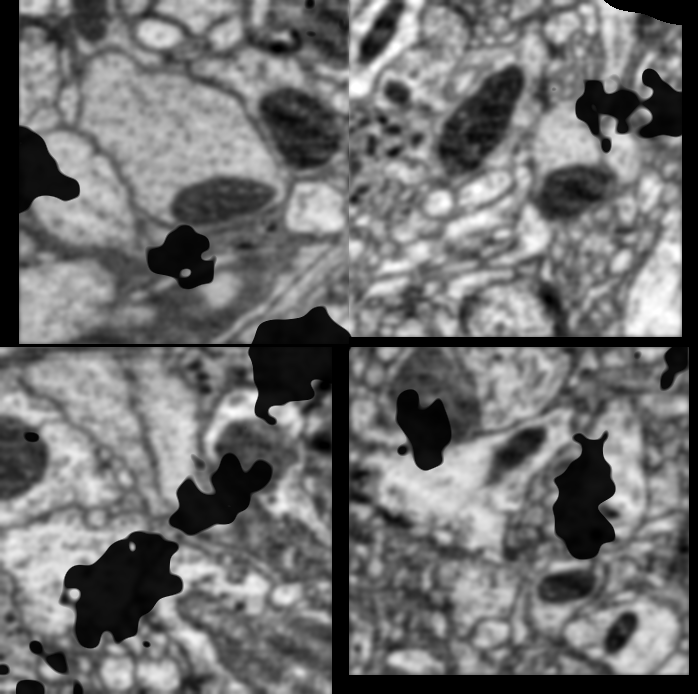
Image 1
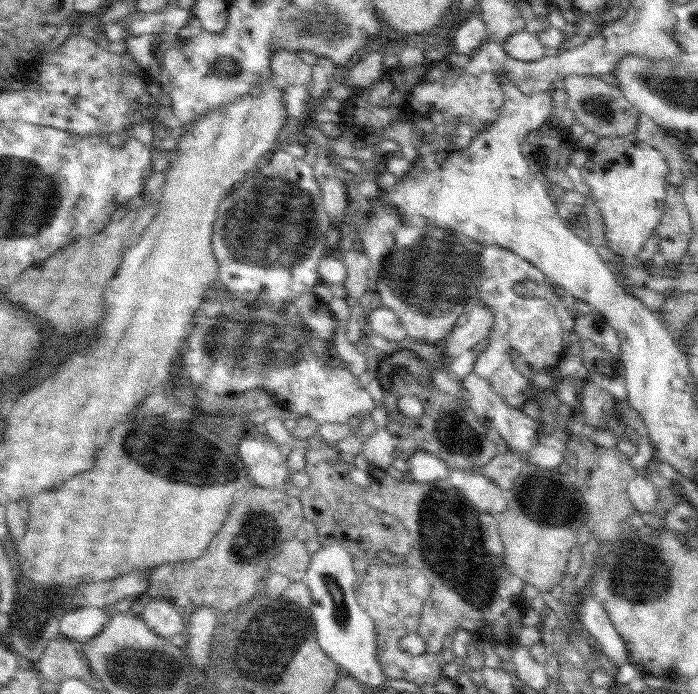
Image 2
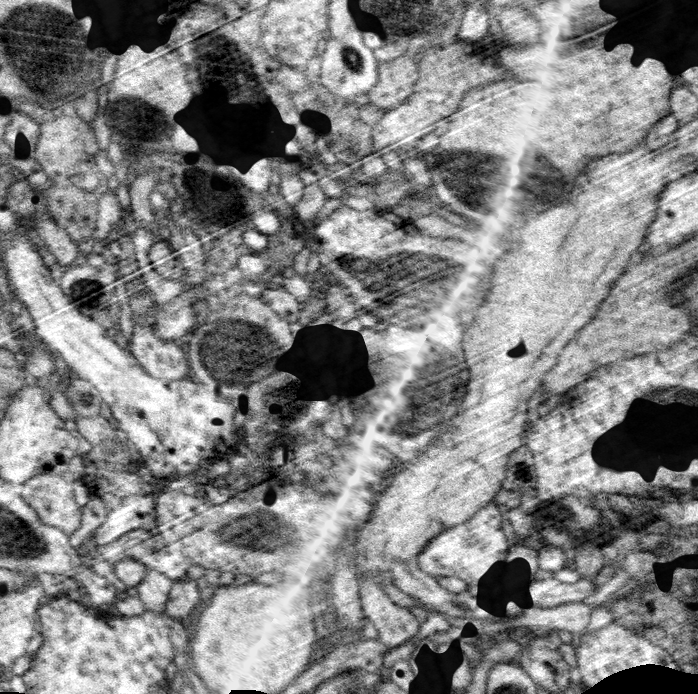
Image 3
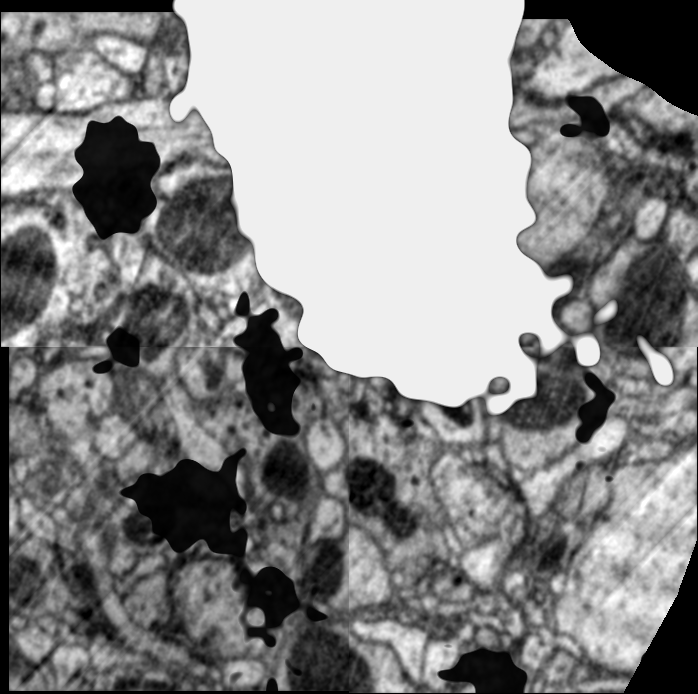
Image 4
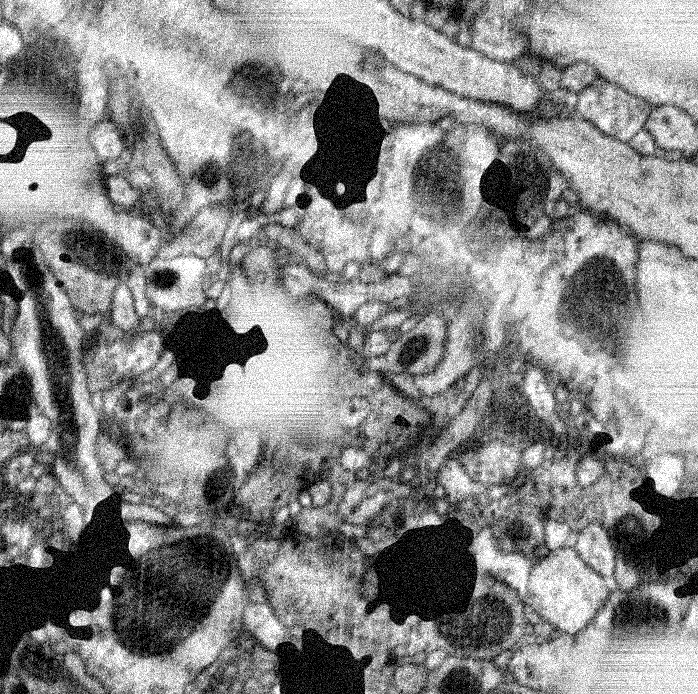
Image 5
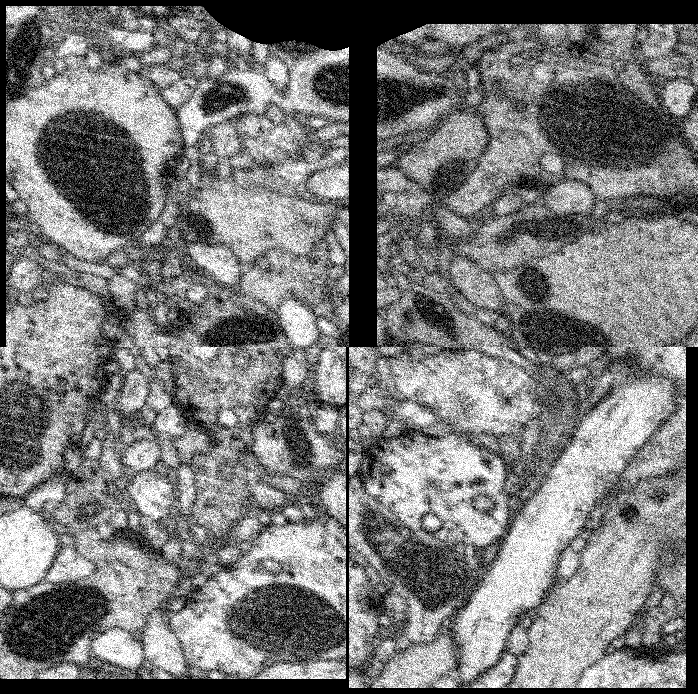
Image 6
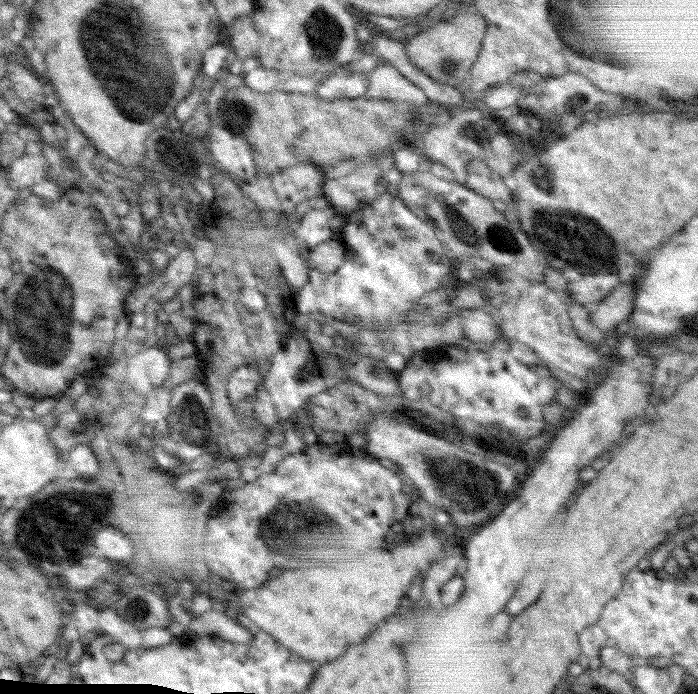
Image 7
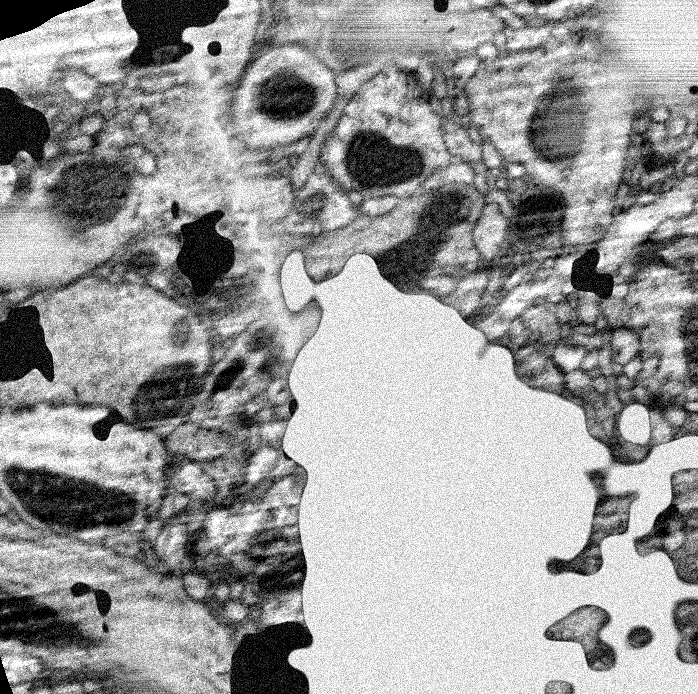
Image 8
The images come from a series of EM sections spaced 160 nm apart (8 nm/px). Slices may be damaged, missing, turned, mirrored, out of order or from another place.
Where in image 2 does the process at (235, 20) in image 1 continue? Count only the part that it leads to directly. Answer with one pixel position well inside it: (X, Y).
(159, 615)

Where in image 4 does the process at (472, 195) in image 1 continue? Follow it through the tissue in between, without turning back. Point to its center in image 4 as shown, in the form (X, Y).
(329, 521)

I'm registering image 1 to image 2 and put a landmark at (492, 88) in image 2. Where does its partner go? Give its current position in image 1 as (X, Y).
(469, 591)

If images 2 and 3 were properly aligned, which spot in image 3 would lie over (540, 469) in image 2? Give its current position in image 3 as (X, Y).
(135, 149)

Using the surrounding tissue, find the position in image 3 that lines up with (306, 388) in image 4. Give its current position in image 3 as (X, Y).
(295, 229)

